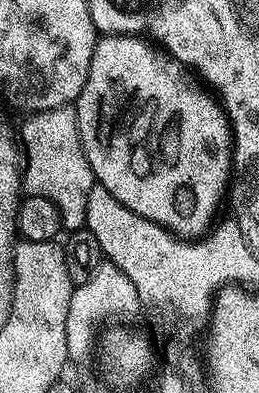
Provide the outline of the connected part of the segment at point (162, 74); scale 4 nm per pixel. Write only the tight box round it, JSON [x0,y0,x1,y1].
[76,34,232,241]

